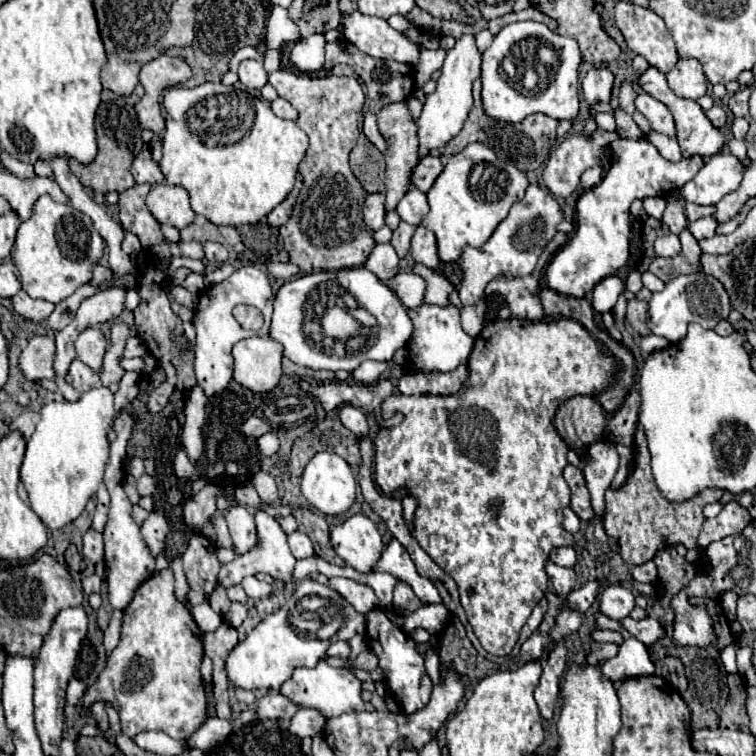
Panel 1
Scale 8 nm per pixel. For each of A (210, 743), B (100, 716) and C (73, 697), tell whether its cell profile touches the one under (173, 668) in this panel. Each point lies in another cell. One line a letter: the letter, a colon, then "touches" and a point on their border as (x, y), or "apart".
A: touches (196, 729)
B: touches (96, 702)
C: touches (82, 695)

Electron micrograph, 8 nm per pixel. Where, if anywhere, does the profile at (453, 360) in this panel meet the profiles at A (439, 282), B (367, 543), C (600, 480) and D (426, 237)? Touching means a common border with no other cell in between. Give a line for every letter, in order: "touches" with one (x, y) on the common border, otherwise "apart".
A: touches (437, 304)
B: apart
C: apart
D: apart

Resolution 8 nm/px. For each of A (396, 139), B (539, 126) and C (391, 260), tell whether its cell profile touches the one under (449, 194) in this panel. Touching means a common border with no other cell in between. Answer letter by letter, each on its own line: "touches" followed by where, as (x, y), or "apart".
A: apart
B: touches (493, 151)
C: apart

